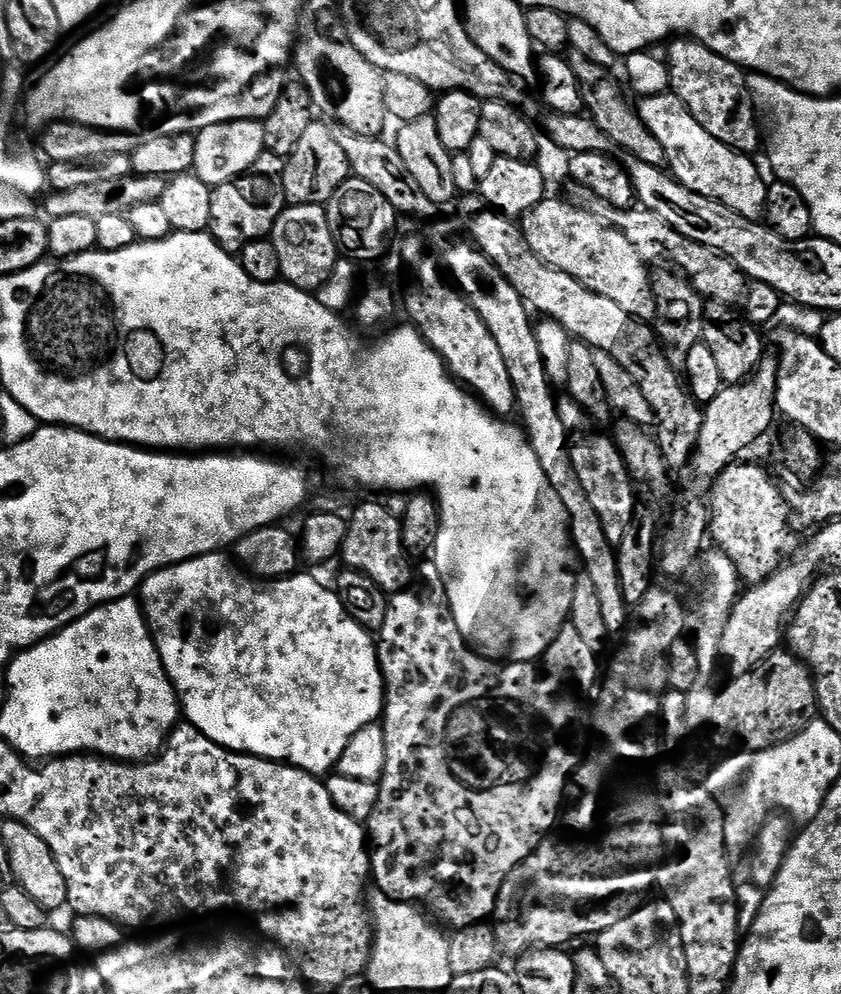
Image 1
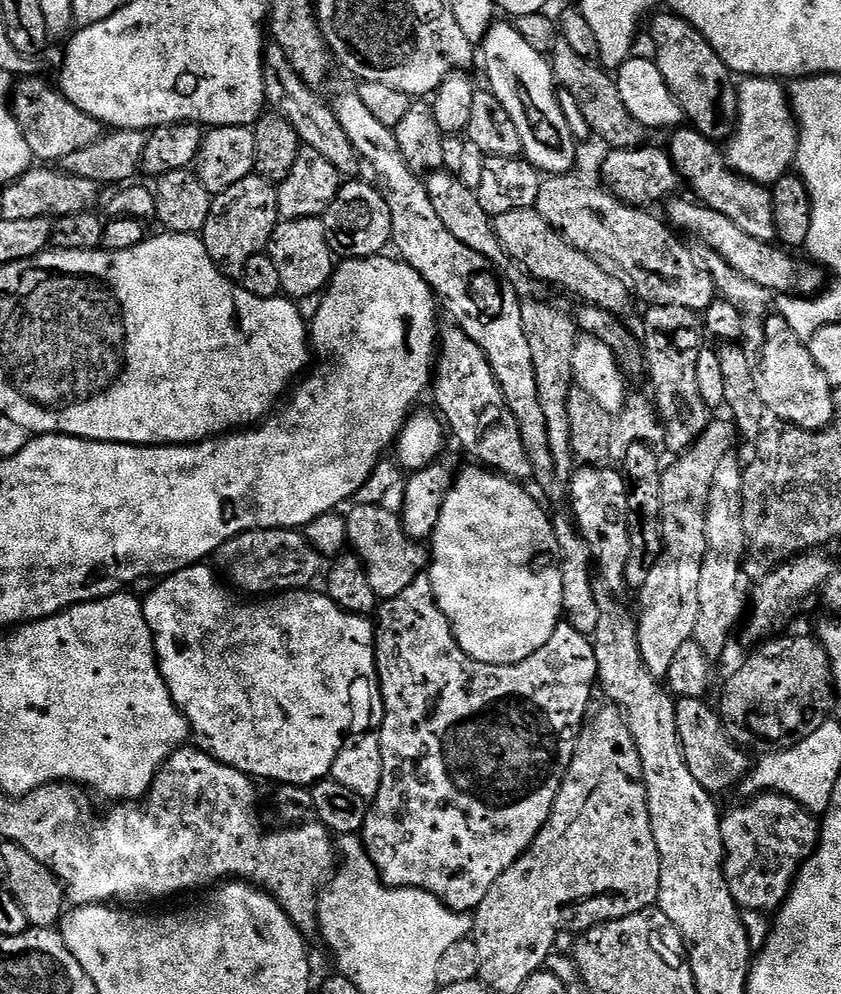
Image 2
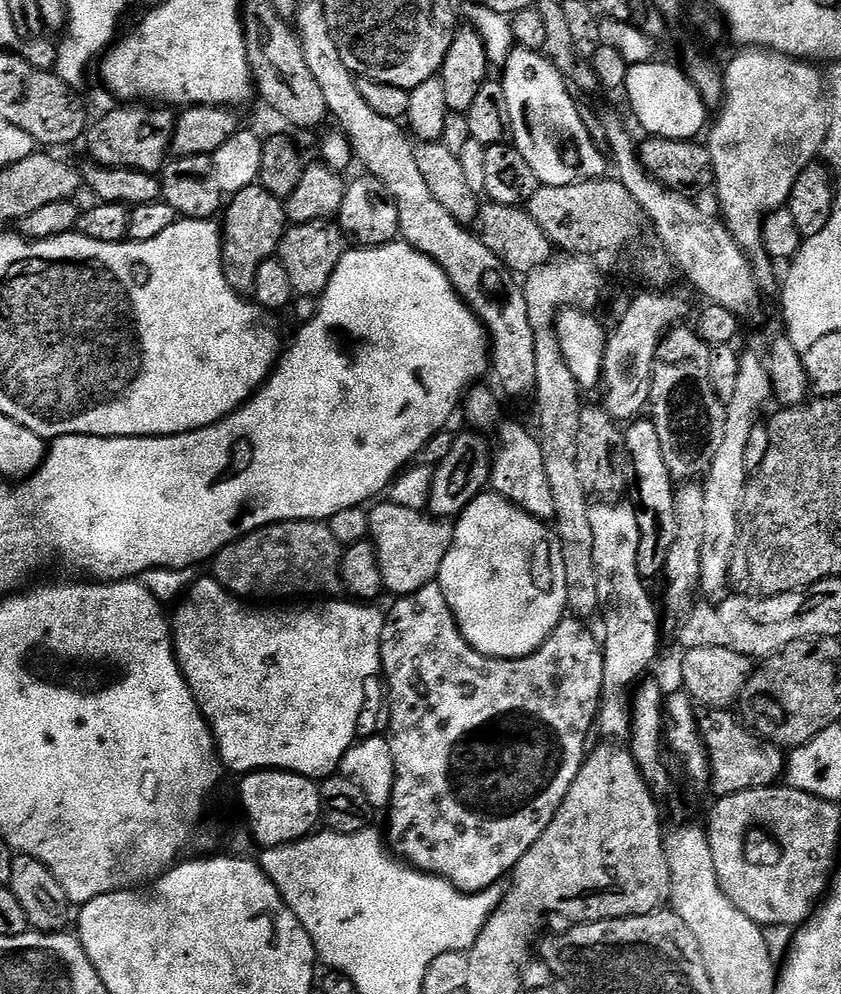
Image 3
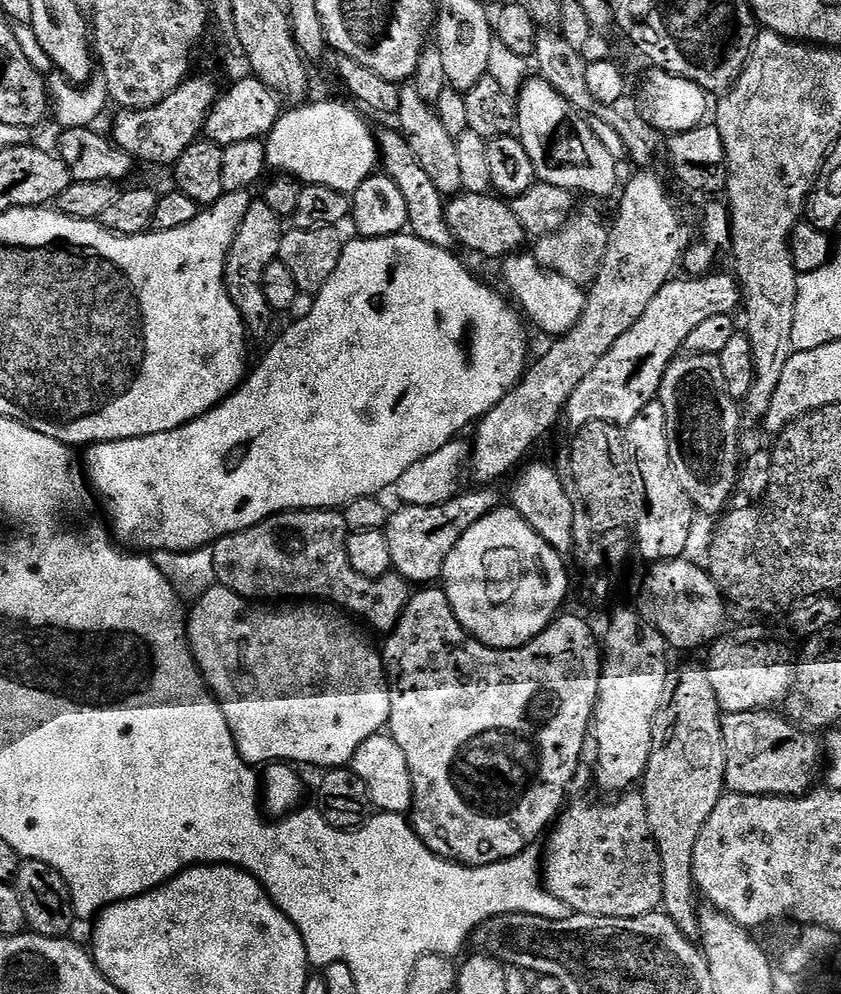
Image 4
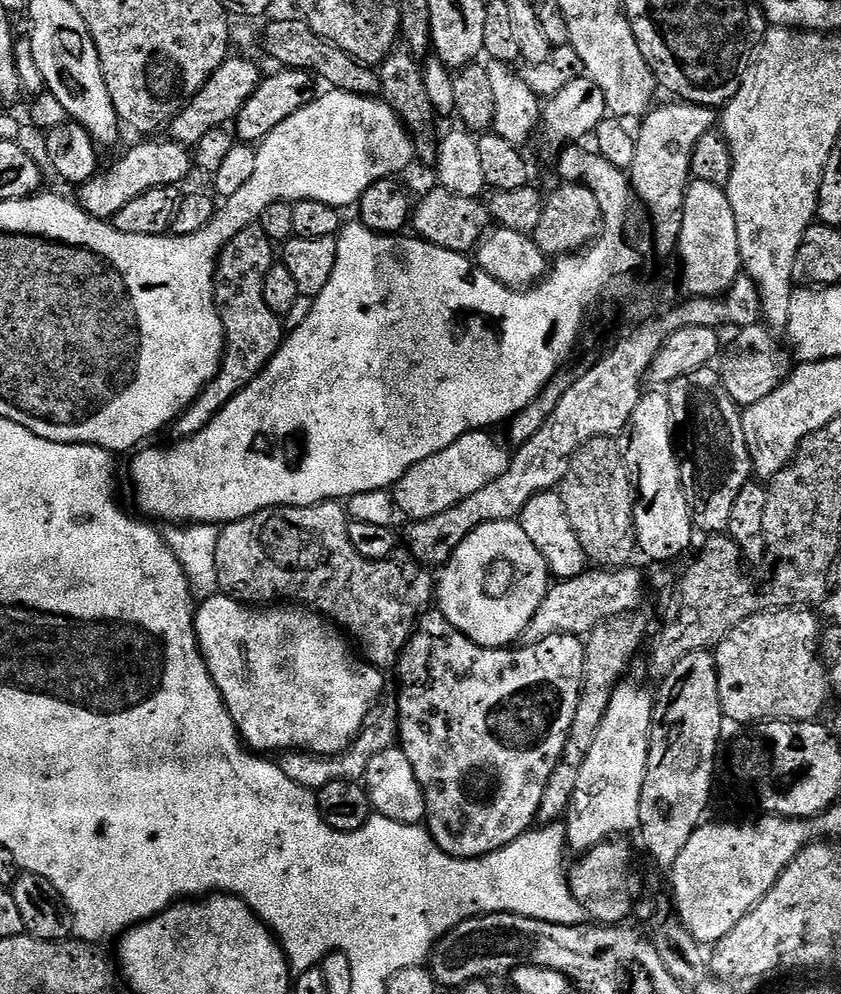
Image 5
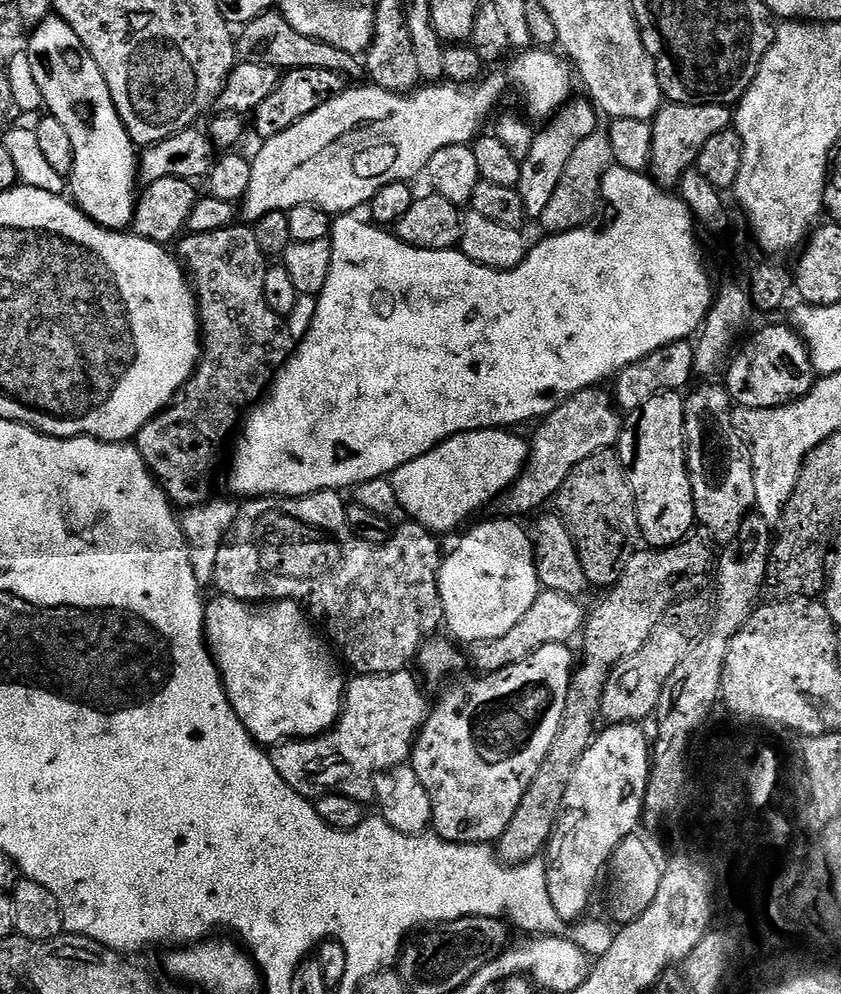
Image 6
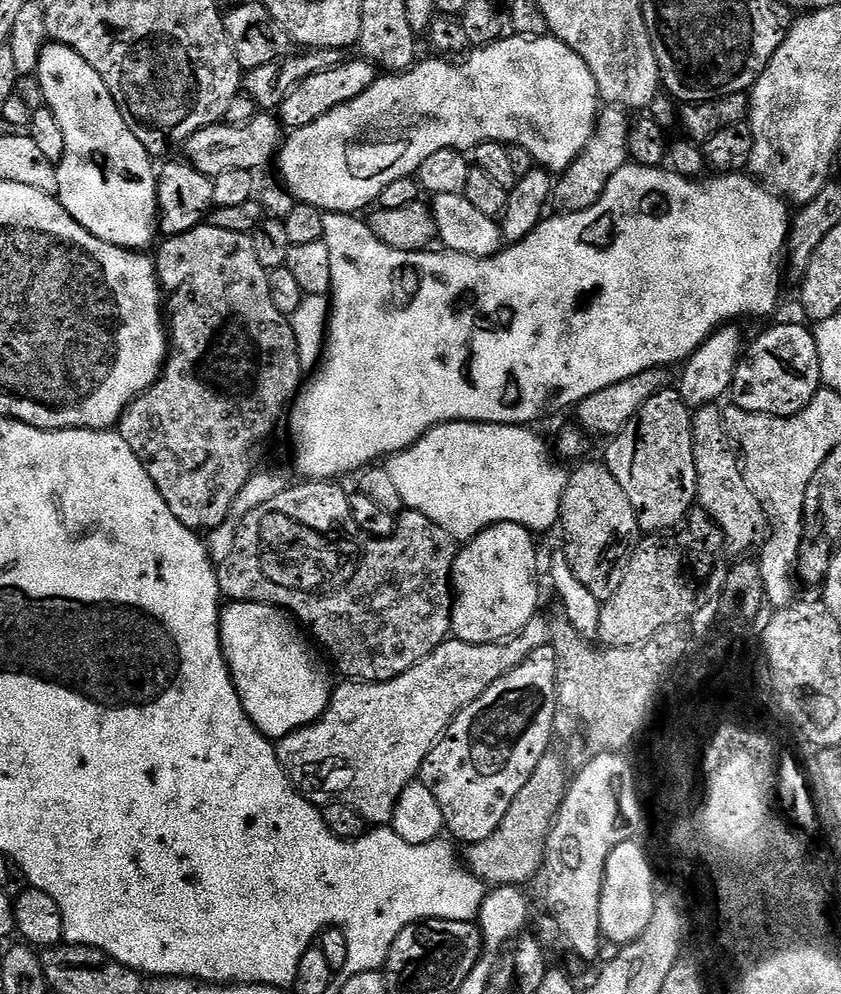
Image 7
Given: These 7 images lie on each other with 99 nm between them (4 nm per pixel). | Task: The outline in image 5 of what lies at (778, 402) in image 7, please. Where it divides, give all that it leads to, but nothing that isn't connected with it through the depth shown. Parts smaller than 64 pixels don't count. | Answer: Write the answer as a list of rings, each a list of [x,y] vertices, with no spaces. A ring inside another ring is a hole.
[[[763,323],[739,329],[733,336],[736,337],[733,338],[732,345],[723,349],[722,359],[718,364],[720,381],[738,406],[762,402],[766,394],[774,394],[774,390],[778,390],[782,381],[792,373],[793,357],[789,349],[787,352]]]

